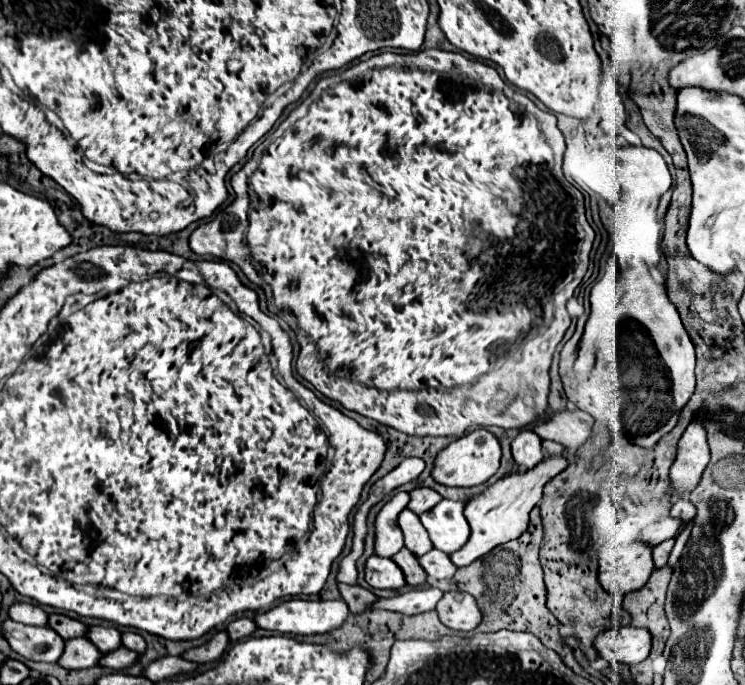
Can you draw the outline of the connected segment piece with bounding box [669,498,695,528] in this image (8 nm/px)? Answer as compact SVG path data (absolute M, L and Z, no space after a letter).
M681 498L681 500L677 500L677 502L671 506L669 516L679 518L679 520L681 520L681 528L685 528L685 526L687 526L687 522L695 516L695 508L693 508L693 504L691 504L689 500Z

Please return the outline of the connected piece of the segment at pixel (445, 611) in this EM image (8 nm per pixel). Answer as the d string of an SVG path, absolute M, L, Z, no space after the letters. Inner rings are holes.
M445 592L435 610L439 620L451 630L469 632L481 622L481 610L467 592Z

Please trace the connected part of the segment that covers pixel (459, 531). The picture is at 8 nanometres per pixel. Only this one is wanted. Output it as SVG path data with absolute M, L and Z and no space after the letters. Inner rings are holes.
M441 500L435 508L419 516L433 542L433 548L453 554L465 546L469 540L469 524L465 520L463 508L463 502Z

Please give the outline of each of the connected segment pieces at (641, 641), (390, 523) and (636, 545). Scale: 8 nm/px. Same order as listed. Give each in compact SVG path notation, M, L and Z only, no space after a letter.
M633 626L609 628L593 640L593 648L611 666L637 664L649 656L651 636L643 628Z
M395 494L377 514L375 520L375 554L383 558L393 558L403 548L403 532L397 524L397 516L407 508L409 494Z
M631 542L615 548L605 548L599 556L597 580L605 592L609 592L617 602L625 594L641 590L651 572L653 560L649 560L651 546L643 542Z

